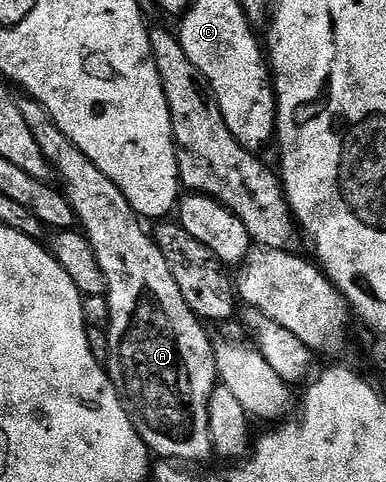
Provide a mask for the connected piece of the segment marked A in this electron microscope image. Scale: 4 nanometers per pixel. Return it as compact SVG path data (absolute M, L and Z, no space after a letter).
M24 97L19 100L20 112L22 117L26 117L26 125L30 125L30 133L34 133L34 141L38 143L38 149L42 151L42 157L46 157L49 168L60 178L59 186L62 193L68 198L68 203L72 207L72 212L76 215L76 223L83 235L88 238L88 244L94 249L94 257L102 269L104 278L104 290L108 301L108 351L112 356L106 359L106 370L112 384L116 387L116 392L120 395L124 406L128 408L128 416L132 419L132 424L136 432L142 437L142 441L148 446L149 452L153 456L159 457L164 461L175 461L180 465L204 465L208 458L213 458L212 442L210 441L210 417L208 416L208 406L210 405L210 393L218 385L218 376L216 374L216 353L213 340L208 340L208 331L205 324L192 312L190 305L182 297L182 289L178 281L174 281L174 273L170 273L170 265L166 265L166 257L162 257L162 249L158 249L155 238L151 234L144 232L145 224L141 216L137 215L135 209L126 201L119 187L114 186L107 177L105 177L85 155L58 129L58 125L50 117L48 110L36 99Z

